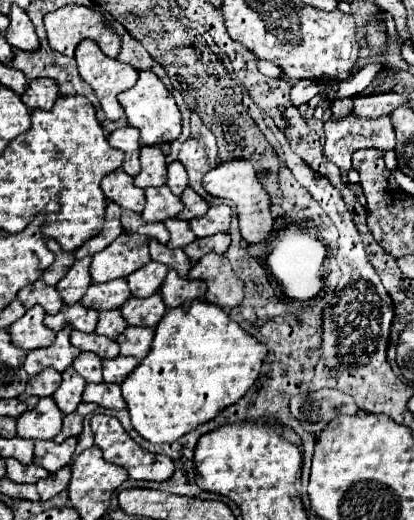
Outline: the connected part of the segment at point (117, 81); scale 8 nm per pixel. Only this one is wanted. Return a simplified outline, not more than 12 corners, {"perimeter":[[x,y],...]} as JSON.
{"perimeter":[[93,40],[75,50],[79,76],[109,120],[123,118],[117,94],[137,70],[107,58]]}

